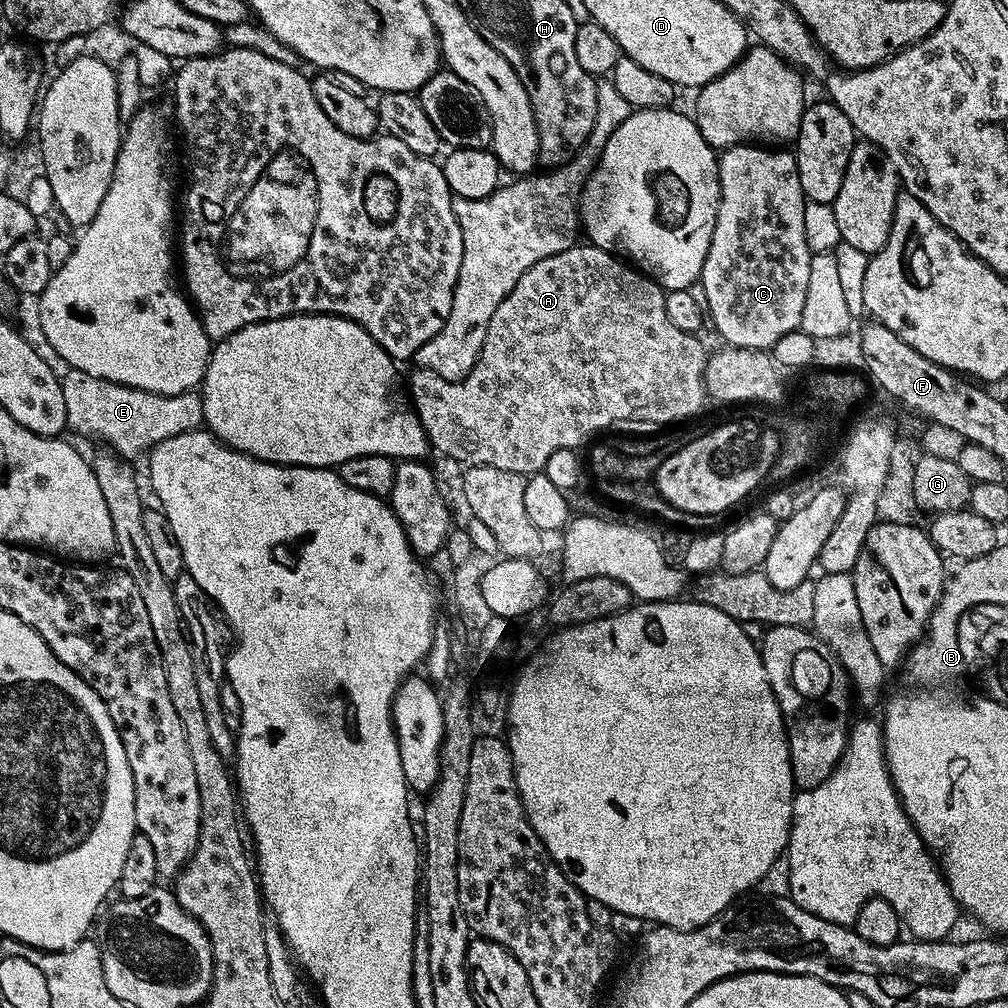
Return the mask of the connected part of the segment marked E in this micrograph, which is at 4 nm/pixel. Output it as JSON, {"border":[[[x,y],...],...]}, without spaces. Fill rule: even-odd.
{"border":[[[69,367],[60,385],[66,401],[68,428],[80,436],[101,436],[118,456],[143,457],[155,444],[204,424],[204,401],[195,391],[167,396],[94,378],[82,370]]]}

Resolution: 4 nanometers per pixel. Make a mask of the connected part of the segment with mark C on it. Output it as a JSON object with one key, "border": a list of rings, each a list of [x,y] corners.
{"border":[[[736,144],[732,148],[725,148],[718,156],[718,178],[720,179],[720,205],[716,215],[714,234],[710,238],[710,250],[706,254],[706,262],[700,271],[699,287],[704,287],[702,300],[706,305],[706,316],[716,327],[725,345],[734,348],[755,348],[757,350],[772,350],[783,335],[797,331],[802,318],[802,306],[806,306],[806,286],[810,283],[810,262],[814,255],[806,246],[806,225],[802,218],[806,199],[799,178],[795,155],[791,151],[775,152],[772,146],[757,146],[751,144]]]}

